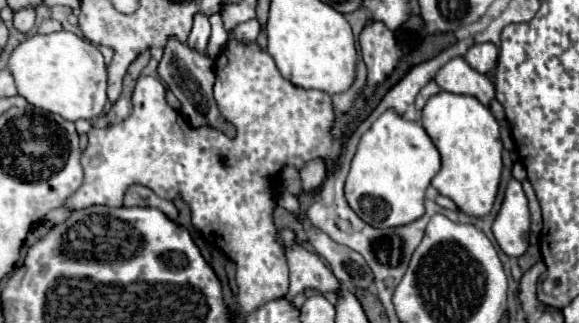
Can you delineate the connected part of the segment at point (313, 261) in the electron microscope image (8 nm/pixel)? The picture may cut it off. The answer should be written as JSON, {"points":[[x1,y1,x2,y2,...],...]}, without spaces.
{"points":[[289,228,281,229,280,236,288,245,286,257,290,265,290,291,284,299,292,301,298,293,308,289,334,295,342,291,342,283,332,275,332,271,324,265,324,261,316,253,310,253,304,247,294,245,296,243,294,231]]}

